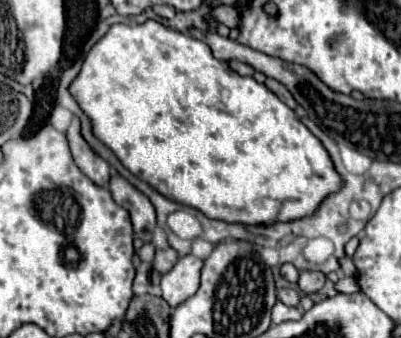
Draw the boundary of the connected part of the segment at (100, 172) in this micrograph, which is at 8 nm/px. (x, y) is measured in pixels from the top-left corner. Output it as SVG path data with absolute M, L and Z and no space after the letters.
M74 115L72 123L68 127L68 143L72 149L72 157L76 161L76 165L80 167L80 171L92 179L96 185L106 185L108 177L110 177L110 165L90 149L90 145L86 143L86 139L80 133L80 119Z

